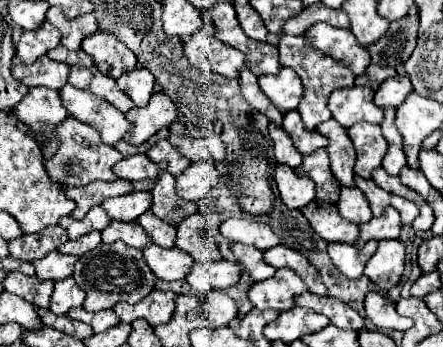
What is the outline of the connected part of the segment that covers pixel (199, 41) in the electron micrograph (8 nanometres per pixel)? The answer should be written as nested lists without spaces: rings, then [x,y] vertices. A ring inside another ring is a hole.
[[[205,23],[191,39],[181,41],[191,65],[199,69],[211,69],[225,77],[239,77],[245,67],[245,55],[219,41],[213,23]]]

